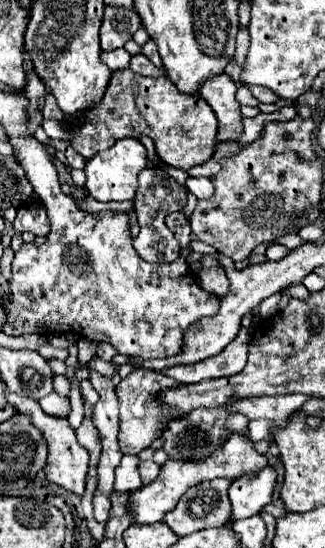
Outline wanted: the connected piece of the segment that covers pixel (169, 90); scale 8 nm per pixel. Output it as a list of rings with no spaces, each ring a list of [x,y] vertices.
[[[130,68],[116,70],[110,78],[110,86],[102,102],[90,110],[88,122],[78,124],[72,130],[72,148],[90,160],[96,152],[110,148],[116,140],[124,136],[138,138],[146,134],[154,140],[156,154],[168,166],[188,170],[192,166],[204,164],[216,152],[216,118],[210,106],[202,102],[200,94],[182,94],[166,78],[146,78],[134,74]]]

